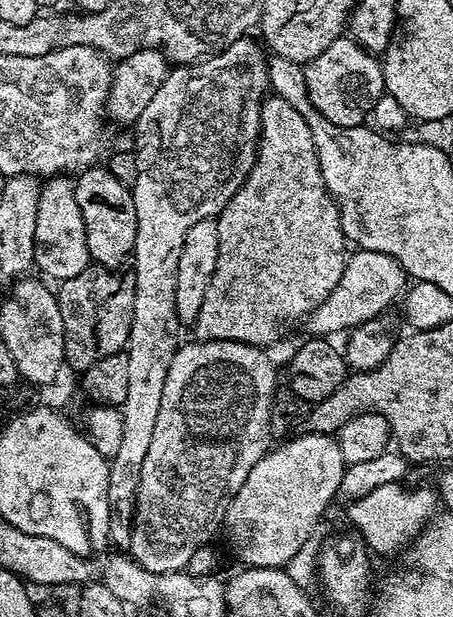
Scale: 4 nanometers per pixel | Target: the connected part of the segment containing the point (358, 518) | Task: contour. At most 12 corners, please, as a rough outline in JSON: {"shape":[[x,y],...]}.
{"shape":[[380,485],[347,505],[374,554],[410,544],[436,512],[432,488]]}

